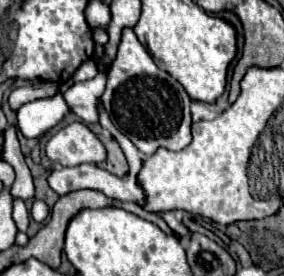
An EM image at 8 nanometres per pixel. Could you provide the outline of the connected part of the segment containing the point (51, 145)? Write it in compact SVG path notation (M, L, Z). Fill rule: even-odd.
M74 121L46 141L46 157L60 165L100 163L106 159L106 149L84 123Z

